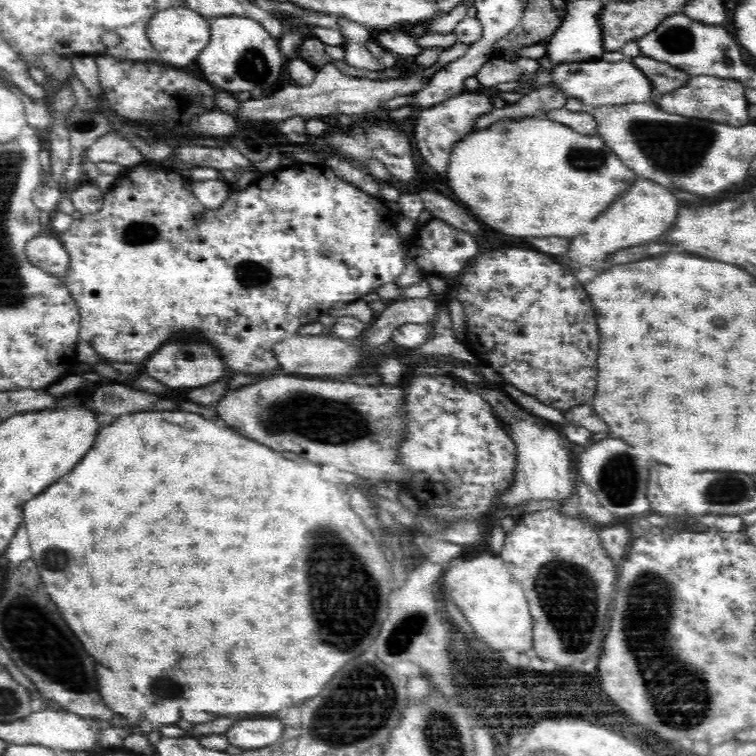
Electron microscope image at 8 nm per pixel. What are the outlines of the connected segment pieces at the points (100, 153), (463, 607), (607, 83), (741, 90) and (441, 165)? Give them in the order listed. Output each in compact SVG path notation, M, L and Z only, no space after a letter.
M116 132L104 134L85 150L85 160L98 162L116 162L123 167L142 163L142 153L129 140Z
M476 554L472 558L458 558L447 564L440 586L447 589L454 604L464 613L480 638L494 650L530 650L532 648L532 616L528 602L522 598L522 588L514 582L503 560L490 554Z
M625 58L623 61L619 62L608 62L604 60L592 60L592 61L582 61L582 62L571 62L571 63L560 63L555 64L552 70L546 70L540 66L540 68L531 75L524 75L520 77L517 81L520 84L528 84L530 88L536 90L542 88L542 86L552 86L555 84L557 89L566 98L576 98L584 104L592 105L623 105L628 103L646 103L650 94L652 94L652 81L648 80L644 76L642 69L638 65L632 63L632 61Z
M698 76L690 78L676 90L670 90L661 95L655 102L668 114L692 118L706 118L713 123L732 125L733 127L751 123L749 117L749 103L746 99L746 86L734 79L725 79L715 76Z
M463 90L460 94L456 94L456 96L442 99L438 104L421 110L418 115L418 122L416 122L412 133L420 156L424 158L430 168L433 168L432 172L436 178L441 180L444 178L452 146L457 141L460 141L462 137L468 136L470 132L478 130L474 128L474 124L476 124L479 116L494 109L490 103L491 96L491 92L467 92Z

